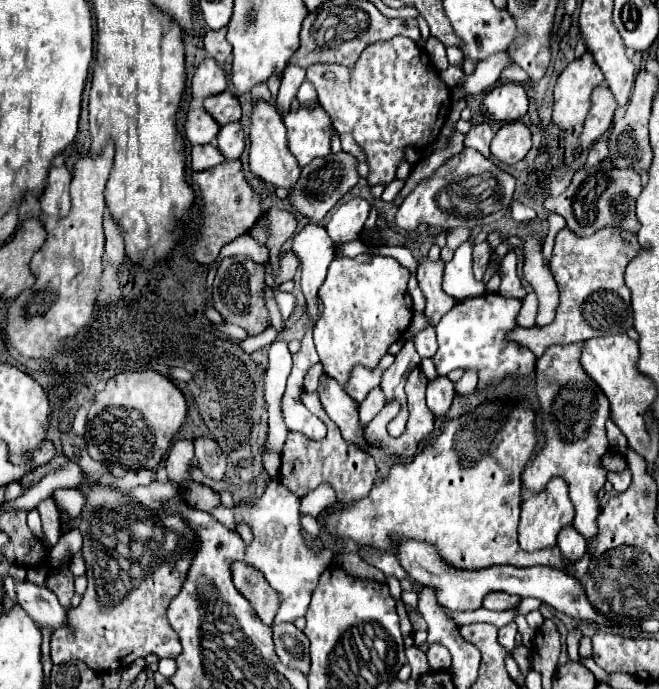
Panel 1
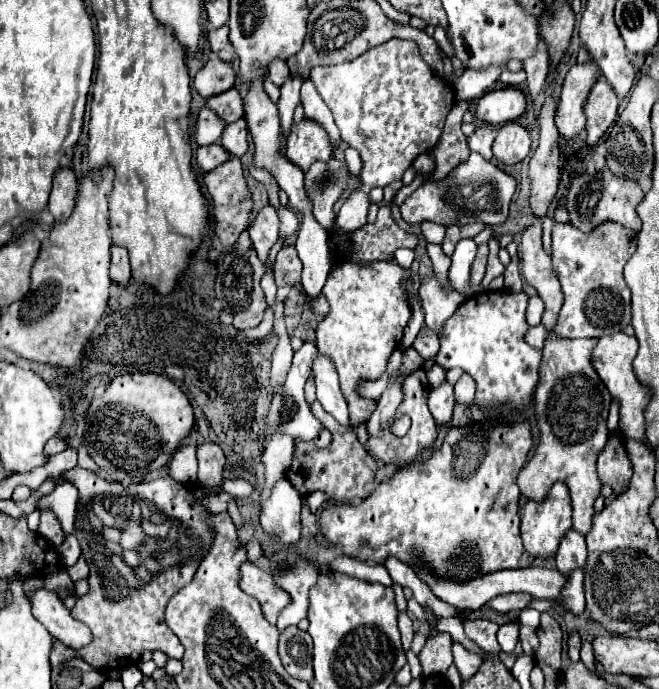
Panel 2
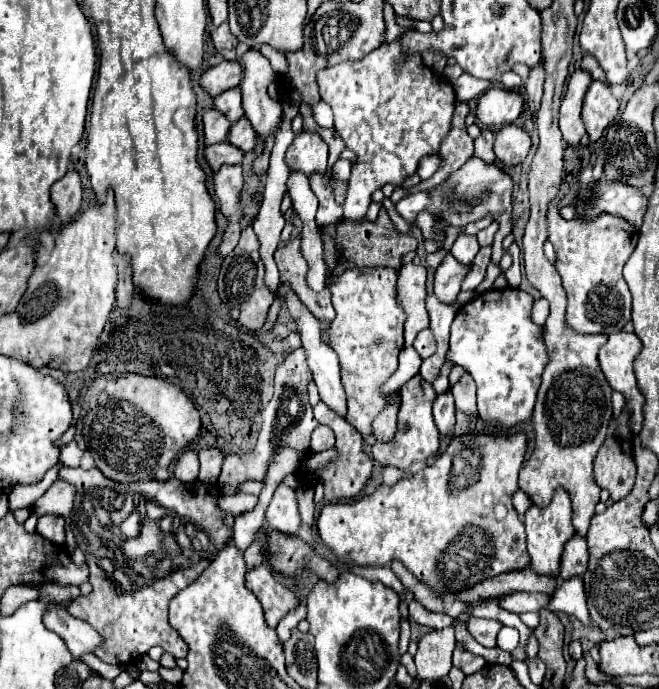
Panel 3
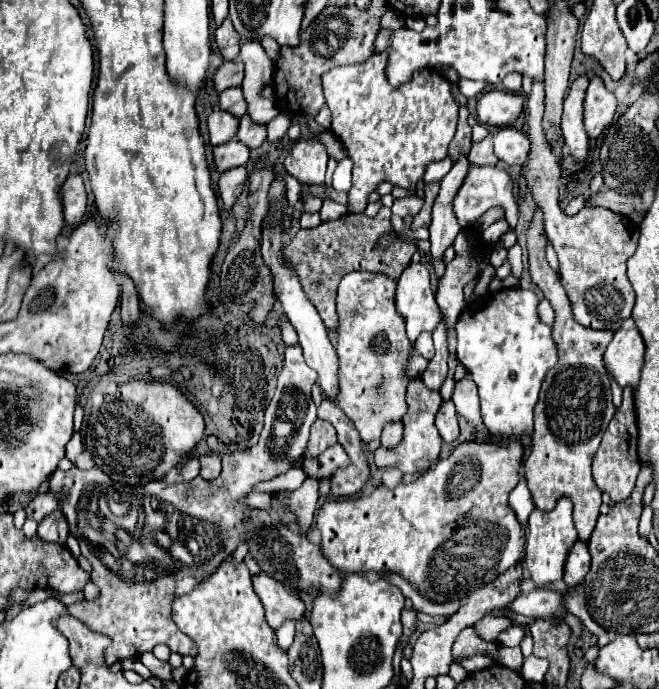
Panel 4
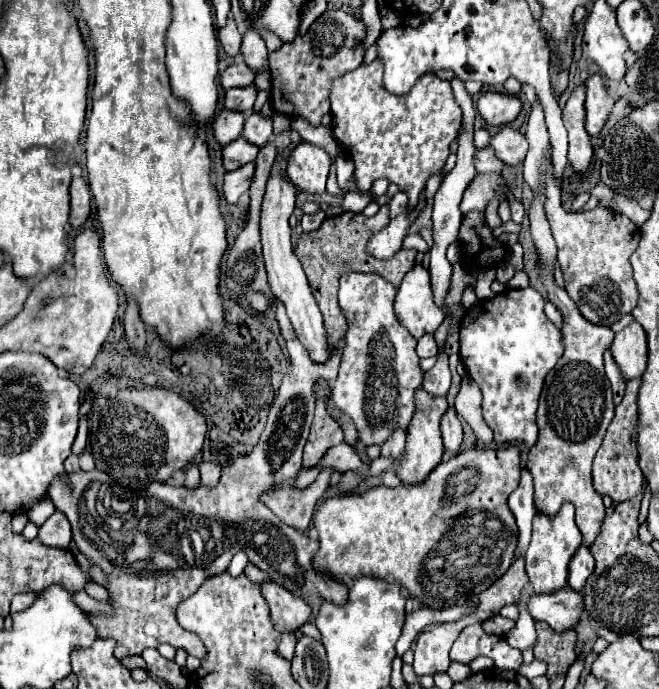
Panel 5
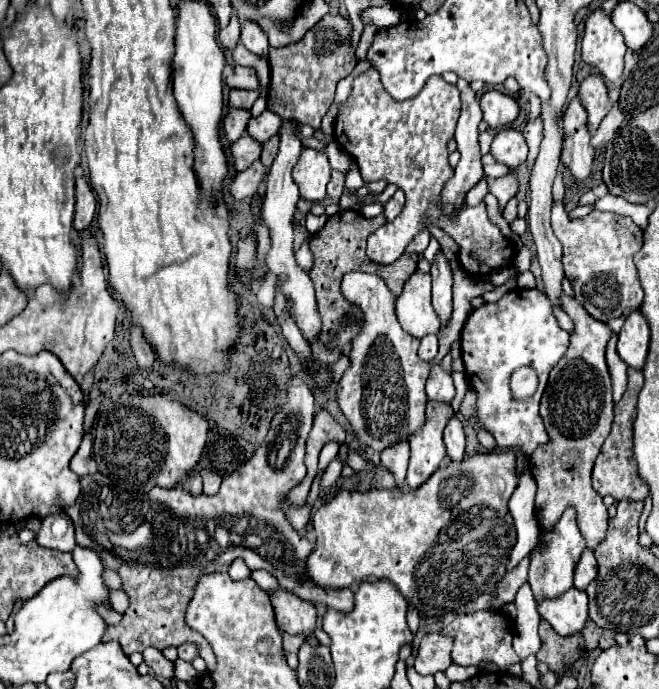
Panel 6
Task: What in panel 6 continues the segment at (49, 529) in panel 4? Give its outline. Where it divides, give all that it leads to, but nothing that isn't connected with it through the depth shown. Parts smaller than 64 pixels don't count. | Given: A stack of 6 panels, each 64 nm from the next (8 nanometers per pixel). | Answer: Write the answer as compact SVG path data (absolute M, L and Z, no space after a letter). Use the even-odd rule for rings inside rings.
M56 512L56 516L46 516L42 520L42 528L38 530L36 540L40 546L62 550L62 552L72 552L72 548L76 546L72 520L64 516L64 512Z

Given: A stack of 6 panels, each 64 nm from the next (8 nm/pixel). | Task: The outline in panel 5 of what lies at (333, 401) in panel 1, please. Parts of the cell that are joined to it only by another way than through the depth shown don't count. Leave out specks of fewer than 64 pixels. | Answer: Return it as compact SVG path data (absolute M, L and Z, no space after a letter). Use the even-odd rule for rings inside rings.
M282 154L278 156L278 160L274 162L274 170L268 180L268 186L266 186L266 194L264 194L264 202L262 202L262 216L260 216L262 252L264 252L264 262L266 262L266 272L268 272L268 282L270 282L272 294L286 306L286 314L296 330L298 340L308 350L308 356L312 362L326 364L328 358L332 356L332 348L328 346L328 340L326 340L326 328L322 324L320 308L308 288L308 280L304 276L300 260L294 256L292 240L290 240L288 218L294 212L296 192L294 192L294 186L280 176L280 170L286 168L286 160L288 160L288 156L286 158L282 158Z

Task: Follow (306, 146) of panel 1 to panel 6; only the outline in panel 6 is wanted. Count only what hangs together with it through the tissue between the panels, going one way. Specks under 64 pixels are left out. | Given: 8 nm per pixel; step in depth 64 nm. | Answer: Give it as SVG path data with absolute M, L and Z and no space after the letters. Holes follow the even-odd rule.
M304 148L296 166L292 168L292 178L300 188L300 196L304 200L324 200L326 198L326 184L330 180L330 162L326 152Z

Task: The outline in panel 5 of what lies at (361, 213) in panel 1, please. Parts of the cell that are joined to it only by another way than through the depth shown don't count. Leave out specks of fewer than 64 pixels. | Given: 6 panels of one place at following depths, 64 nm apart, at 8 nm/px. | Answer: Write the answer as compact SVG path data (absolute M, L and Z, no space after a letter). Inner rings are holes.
M376 58L332 80L332 132L356 164L354 178L360 194L366 194L374 180L386 178L398 184L408 194L410 204L416 206L428 176L440 172L450 154L448 146L460 130L462 112L452 96L450 82L440 80L436 74L424 74L412 92L392 96L384 88L382 72L384 66Z

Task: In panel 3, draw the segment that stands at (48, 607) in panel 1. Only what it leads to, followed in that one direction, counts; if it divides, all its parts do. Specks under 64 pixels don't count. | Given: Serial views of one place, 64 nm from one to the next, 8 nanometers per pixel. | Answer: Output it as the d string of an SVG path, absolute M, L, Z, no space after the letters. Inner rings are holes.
M52 602L52 608L48 608L48 616L44 616L44 626L64 640L72 656L90 654L102 644L102 638L90 628L90 624L70 616L66 606L58 602Z

